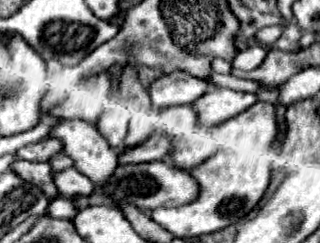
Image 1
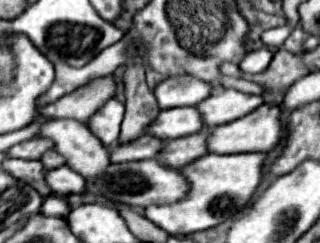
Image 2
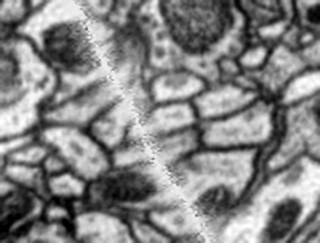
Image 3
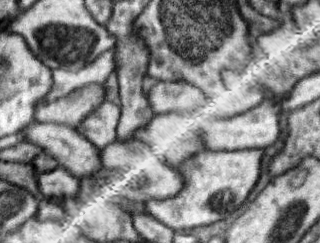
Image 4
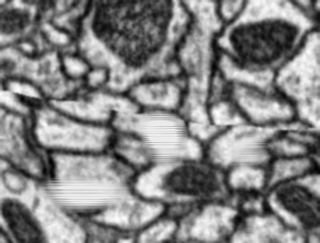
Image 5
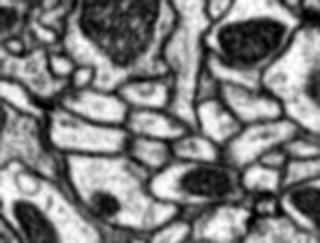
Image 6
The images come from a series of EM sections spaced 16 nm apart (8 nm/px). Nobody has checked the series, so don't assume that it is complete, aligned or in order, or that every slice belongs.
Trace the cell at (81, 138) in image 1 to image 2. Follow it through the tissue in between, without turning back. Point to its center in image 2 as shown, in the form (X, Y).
(81, 151)

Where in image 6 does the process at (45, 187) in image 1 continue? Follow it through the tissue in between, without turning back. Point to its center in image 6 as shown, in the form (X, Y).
(295, 172)

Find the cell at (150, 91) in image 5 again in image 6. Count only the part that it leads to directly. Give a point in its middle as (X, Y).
(151, 94)

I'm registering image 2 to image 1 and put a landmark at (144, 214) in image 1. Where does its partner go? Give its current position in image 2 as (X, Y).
(138, 212)

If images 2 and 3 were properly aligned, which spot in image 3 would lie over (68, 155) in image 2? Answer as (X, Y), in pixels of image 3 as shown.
(71, 160)

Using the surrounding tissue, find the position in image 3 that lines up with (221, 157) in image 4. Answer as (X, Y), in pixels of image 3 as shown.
(214, 156)

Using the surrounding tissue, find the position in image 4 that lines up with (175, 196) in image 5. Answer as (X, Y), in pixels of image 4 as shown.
(133, 192)

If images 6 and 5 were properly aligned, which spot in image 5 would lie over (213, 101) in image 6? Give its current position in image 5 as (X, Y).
(226, 103)

